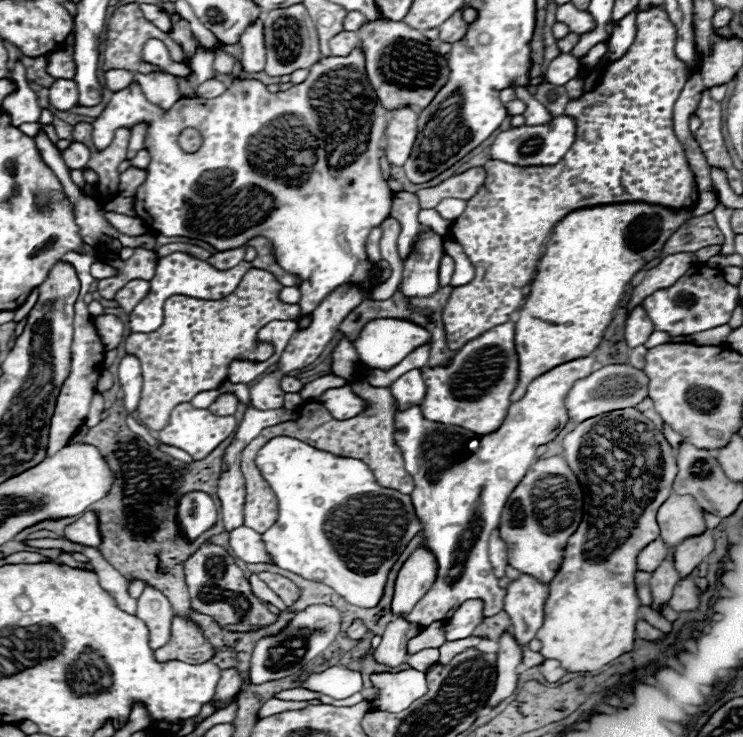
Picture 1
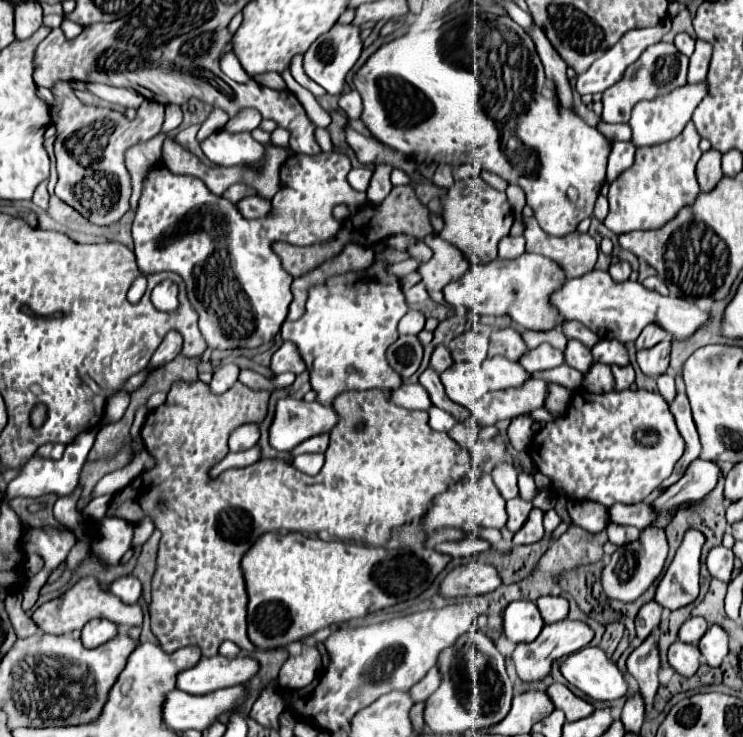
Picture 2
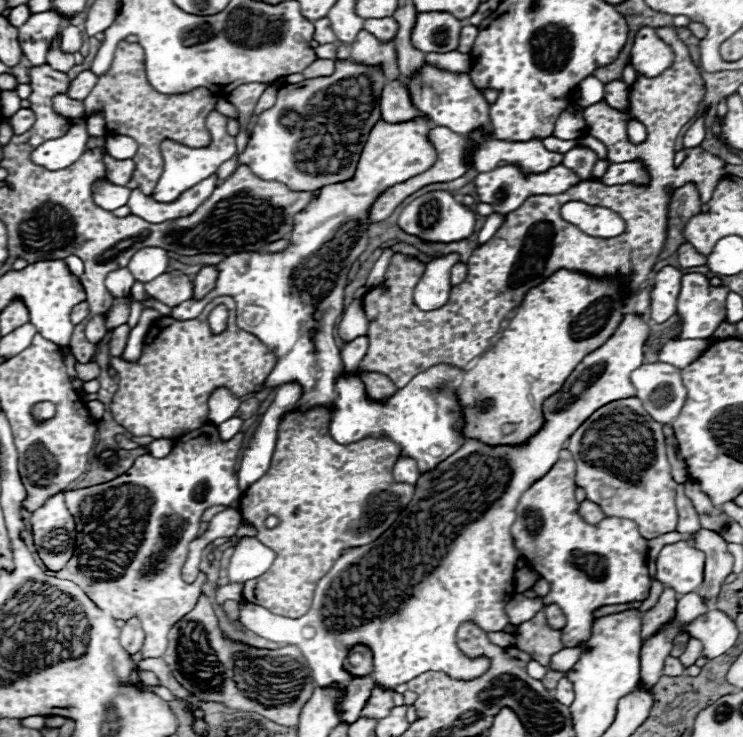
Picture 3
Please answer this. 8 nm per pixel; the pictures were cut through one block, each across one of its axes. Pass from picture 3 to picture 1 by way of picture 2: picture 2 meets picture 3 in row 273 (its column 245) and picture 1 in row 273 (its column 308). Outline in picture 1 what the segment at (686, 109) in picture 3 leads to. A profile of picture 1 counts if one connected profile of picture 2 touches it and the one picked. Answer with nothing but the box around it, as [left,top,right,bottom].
[444,6,696,350]

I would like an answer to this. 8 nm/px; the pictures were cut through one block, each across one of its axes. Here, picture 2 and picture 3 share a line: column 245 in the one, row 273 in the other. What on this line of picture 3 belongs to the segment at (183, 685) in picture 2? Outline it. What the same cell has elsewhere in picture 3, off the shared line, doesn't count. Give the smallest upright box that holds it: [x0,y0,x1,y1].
[650,266,682,324]

